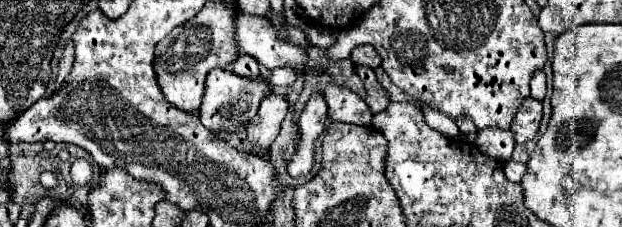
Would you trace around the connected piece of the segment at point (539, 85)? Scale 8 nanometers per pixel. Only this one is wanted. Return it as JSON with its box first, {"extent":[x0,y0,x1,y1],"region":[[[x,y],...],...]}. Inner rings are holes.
{"extent":[530,70,546,100],"region":[[[538,70],[538,72],[534,72],[534,76],[530,80],[530,94],[536,100],[544,100],[544,92],[546,92],[546,76],[542,70]]]}

